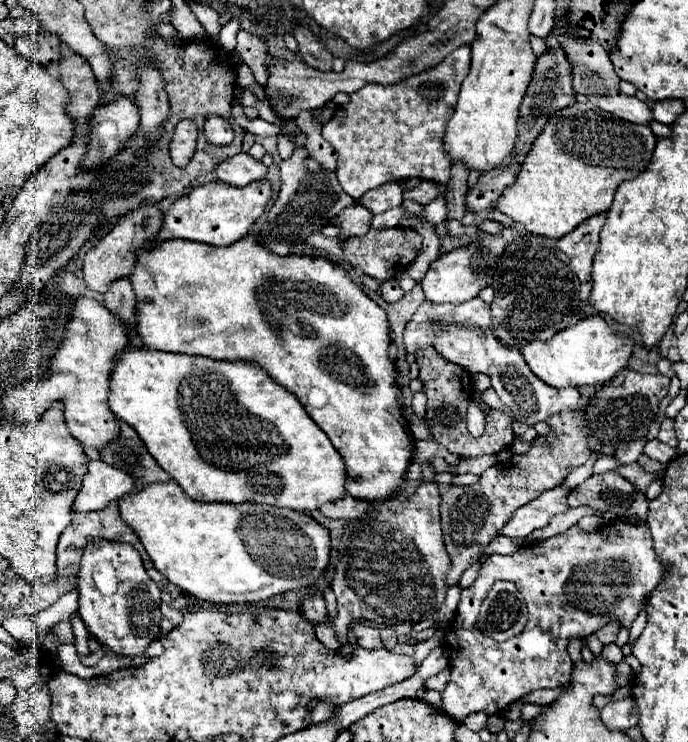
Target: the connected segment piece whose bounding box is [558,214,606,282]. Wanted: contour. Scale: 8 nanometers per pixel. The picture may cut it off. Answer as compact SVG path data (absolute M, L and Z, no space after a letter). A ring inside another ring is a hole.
M596 214L558 240L558 248L570 258L580 282L588 282L592 278L592 258L598 252L598 234L604 226L604 220L606 214Z

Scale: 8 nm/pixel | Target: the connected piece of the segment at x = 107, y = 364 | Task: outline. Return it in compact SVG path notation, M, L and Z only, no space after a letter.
M66 296L70 300L72 306L72 314L68 316L66 322L66 330L64 330L64 338L56 350L56 354L52 356L50 364L48 364L48 374L46 378L28 378L22 384L10 388L4 392L2 396L2 412L4 418L10 420L12 424L26 424L26 422L34 422L38 418L44 416L44 412L54 404L54 402L62 402L64 406L64 420L66 426L70 430L70 434L82 444L82 446L90 446L90 448L104 448L110 440L114 440L118 436L118 420L112 414L112 410L108 408L108 378L110 378L110 368L114 364L114 358L126 348L128 338L124 332L124 326L120 324L120 320L108 312L98 300L94 298L86 298L86 296Z

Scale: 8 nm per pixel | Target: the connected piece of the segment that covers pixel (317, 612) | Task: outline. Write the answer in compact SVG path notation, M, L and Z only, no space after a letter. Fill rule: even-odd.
M316 592L316 594L310 594L310 596L302 598L302 614L312 624L324 622L328 618L328 610L326 610L326 602L322 598L322 592Z

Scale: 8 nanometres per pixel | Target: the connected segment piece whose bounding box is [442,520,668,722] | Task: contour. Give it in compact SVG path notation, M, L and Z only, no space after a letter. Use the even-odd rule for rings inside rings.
M626 520L604 524L602 528L598 528L598 532L584 532L578 526L572 526L570 530L556 534L544 542L524 544L510 556L492 554L484 562L476 582L470 588L462 590L456 616L444 638L444 648L450 664L450 680L446 684L446 690L442 692L444 714L448 714L456 722L462 722L472 712L486 712L488 716L492 716L500 714L508 704L520 700L532 690L564 686L570 680L572 672L572 660L566 652L570 638L594 634L614 620L622 628L630 628L632 622L638 618L644 600L652 594L652 588L658 588L658 584L662 584L666 572L668 566L656 558L650 528L646 524L632 524ZM494 580L514 582L528 608L526 628L506 642L496 642L476 628L478 608L488 596Z

